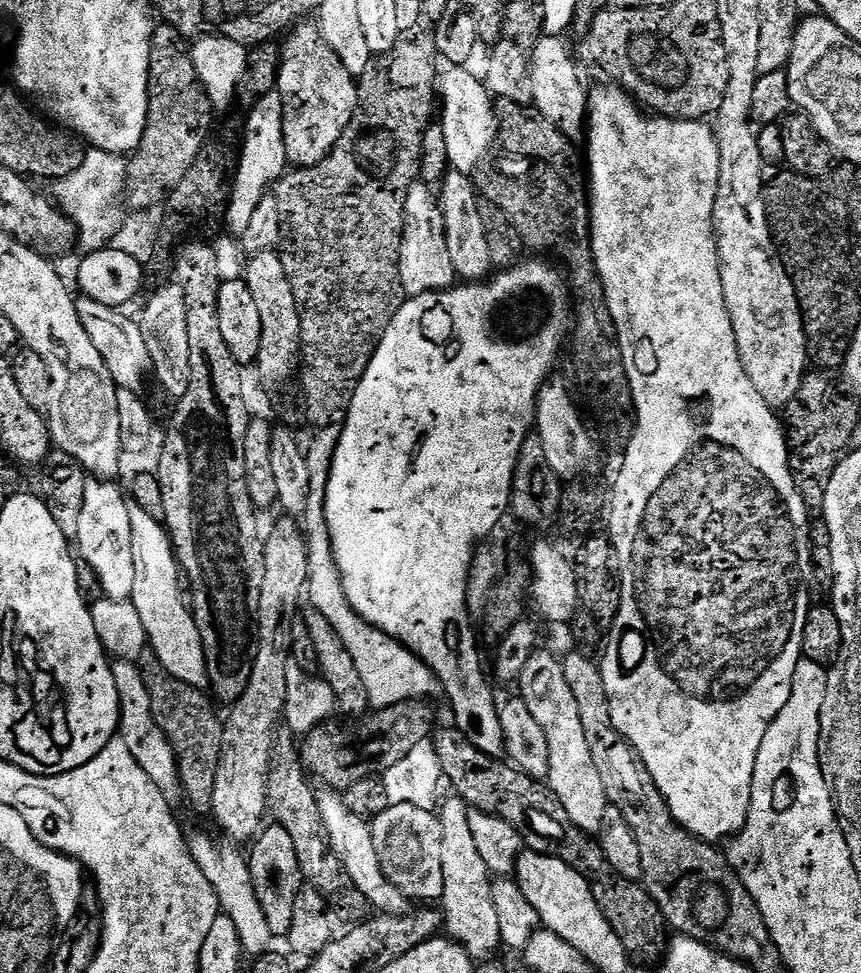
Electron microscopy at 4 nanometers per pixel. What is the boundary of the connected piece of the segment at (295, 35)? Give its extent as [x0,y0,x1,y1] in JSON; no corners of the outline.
[276,22,360,168]

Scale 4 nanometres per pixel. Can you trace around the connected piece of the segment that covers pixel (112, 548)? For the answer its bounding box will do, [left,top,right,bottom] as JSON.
[75,478,135,601]

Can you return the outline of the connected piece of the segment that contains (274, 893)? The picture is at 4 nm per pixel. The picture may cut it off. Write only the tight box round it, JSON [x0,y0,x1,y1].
[246,822,306,937]

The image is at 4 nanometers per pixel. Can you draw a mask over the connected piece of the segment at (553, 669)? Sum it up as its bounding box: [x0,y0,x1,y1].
[518,650,610,834]

